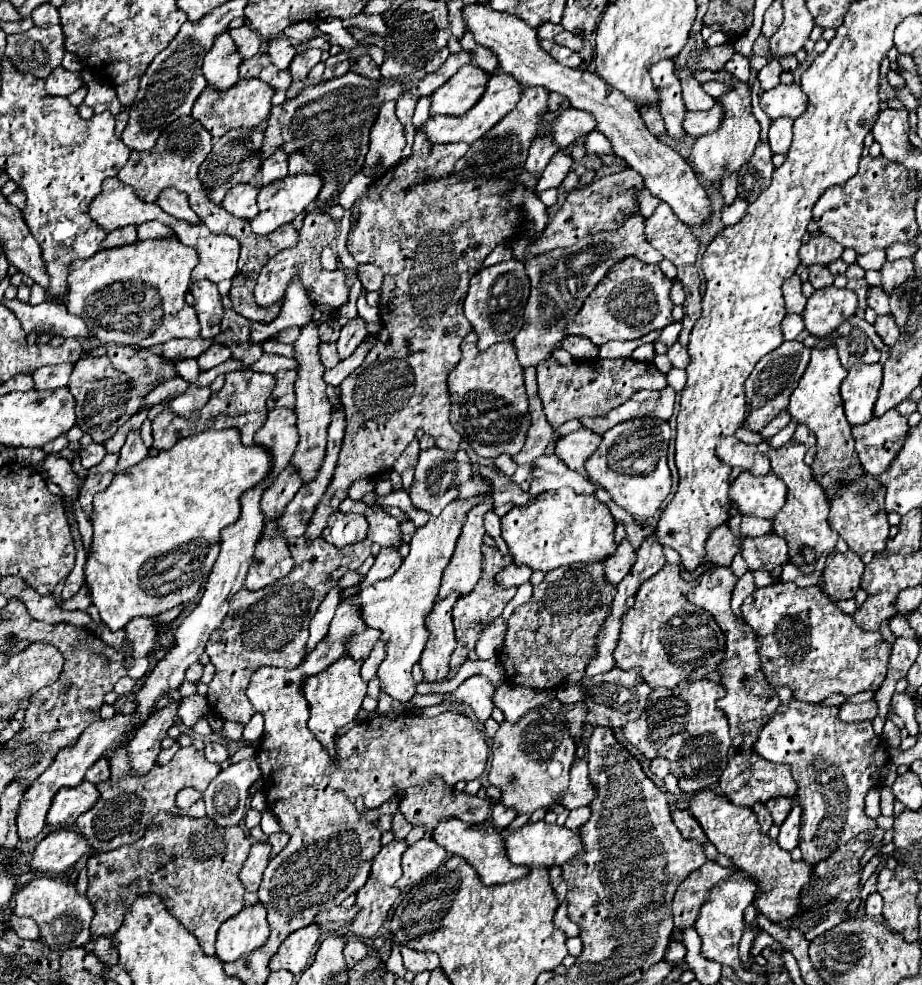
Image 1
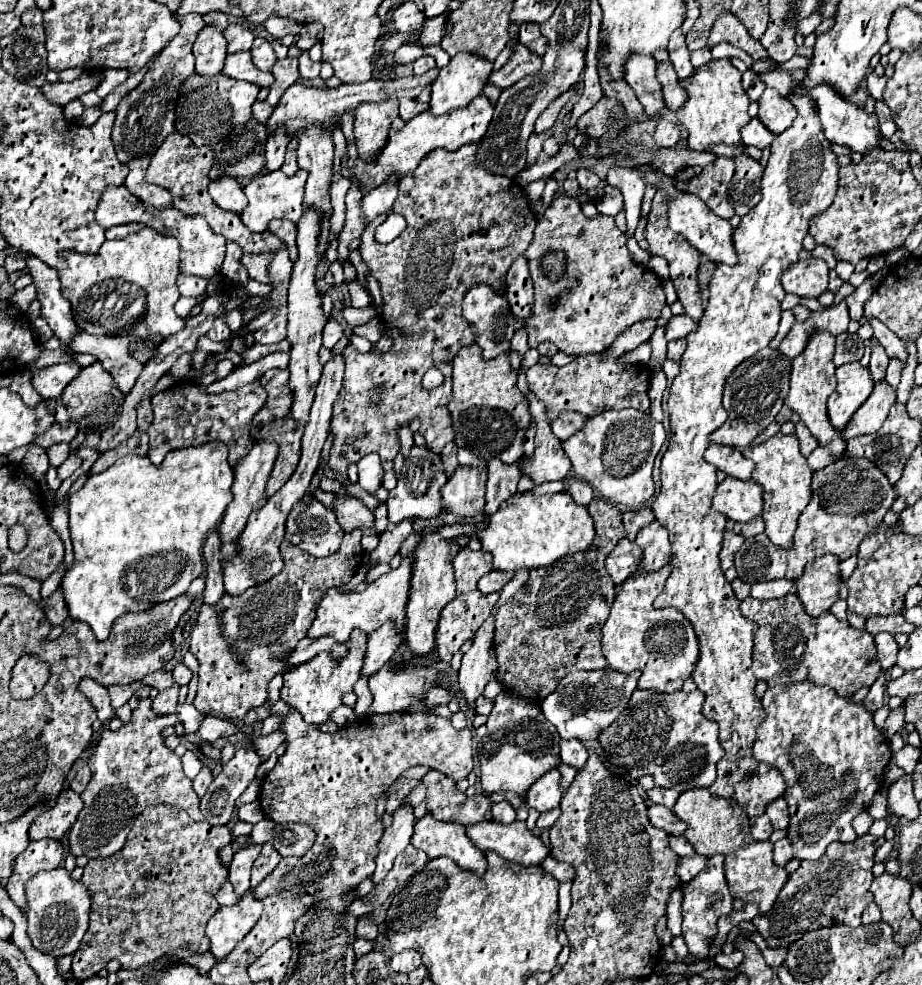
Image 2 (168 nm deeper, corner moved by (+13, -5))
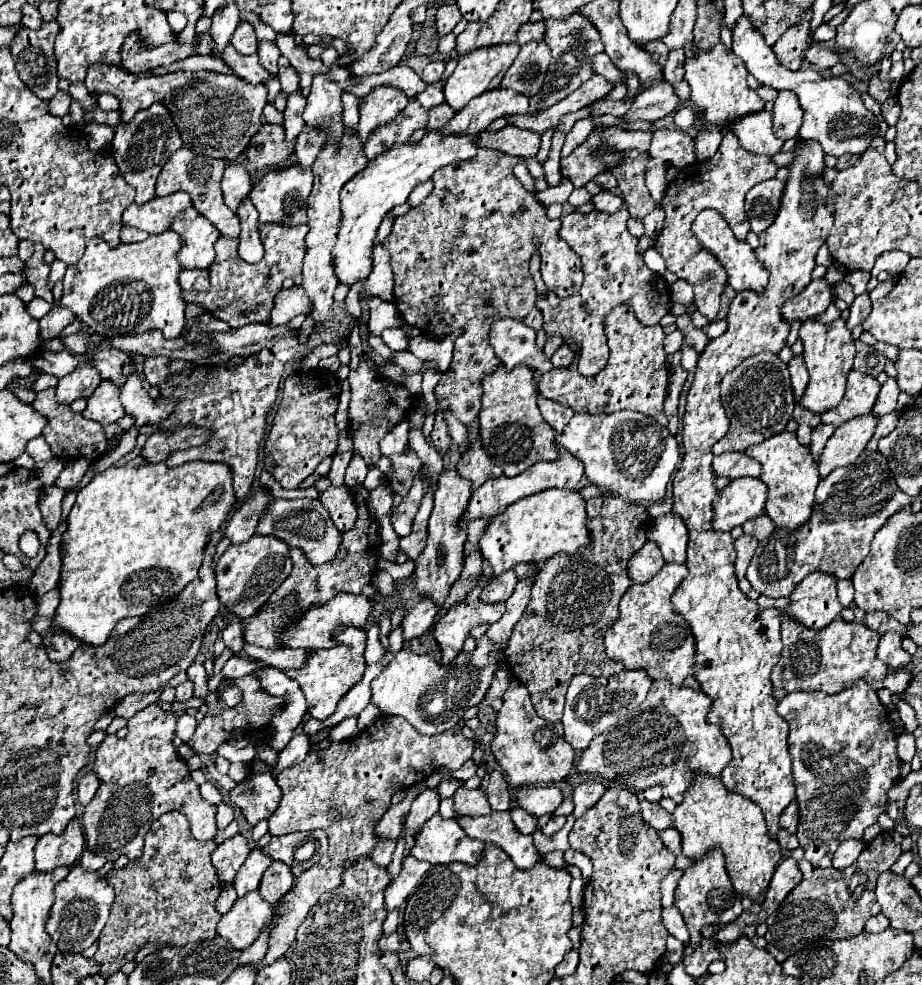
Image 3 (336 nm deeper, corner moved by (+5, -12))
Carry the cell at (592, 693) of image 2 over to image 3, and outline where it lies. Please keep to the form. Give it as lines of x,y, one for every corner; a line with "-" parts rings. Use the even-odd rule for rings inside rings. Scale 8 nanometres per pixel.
625,669
619,675
613,677
591,677
591,675
579,675
573,677
567,691
565,711
563,711
563,727
565,727
565,741
577,749
583,751
591,743
591,739
605,729
613,727
621,715
627,713
627,709
637,709
647,697
647,691
651,687
653,679
645,673
645,669

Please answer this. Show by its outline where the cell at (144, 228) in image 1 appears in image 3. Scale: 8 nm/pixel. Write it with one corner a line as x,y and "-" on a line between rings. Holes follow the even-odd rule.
123,227
121,229
121,241
123,243
139,243
139,241
145,241
149,235
141,229
133,229
133,227

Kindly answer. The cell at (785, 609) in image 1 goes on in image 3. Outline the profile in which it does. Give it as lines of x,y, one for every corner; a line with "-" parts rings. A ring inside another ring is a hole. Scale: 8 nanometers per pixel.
783,615
781,635
783,635
783,653
781,661
773,669
773,685
793,691
823,691
823,693
841,693
849,689
855,681
865,679
875,691
883,687
887,675
887,665
877,659
879,633
873,633
863,623
847,623
837,617
827,627
813,631
793,621
789,615

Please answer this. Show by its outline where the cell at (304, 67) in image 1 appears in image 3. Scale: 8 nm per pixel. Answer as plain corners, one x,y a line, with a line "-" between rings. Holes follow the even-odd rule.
289,65
289,67
279,67
279,73
277,73
279,81
281,81
281,91
279,95
275,97
275,107
279,111
285,109
285,101
287,101
287,95
299,91
299,75
297,71

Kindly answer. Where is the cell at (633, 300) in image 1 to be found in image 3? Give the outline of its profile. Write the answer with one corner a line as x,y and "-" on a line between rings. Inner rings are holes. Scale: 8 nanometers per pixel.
623,203
621,209
615,213
601,213
591,211
587,215
583,213
569,213
563,215
559,237
569,243
569,247
579,255
583,263
585,281
577,295
569,299
561,299
551,291
545,291
545,283
539,273
539,251
533,253
531,259
531,275
537,283
539,295
537,295
537,307
541,309
545,317
545,331
547,337
559,333
565,337
565,341
575,341
581,345
581,357
579,357
579,371
583,375
597,375
609,359
609,347
607,337
603,331
603,317
621,303
629,303
635,309
637,319
643,325
657,325
665,313
671,309
671,293
669,285
657,277
643,261
643,257
637,253
637,237
633,237
627,231
627,219
629,211

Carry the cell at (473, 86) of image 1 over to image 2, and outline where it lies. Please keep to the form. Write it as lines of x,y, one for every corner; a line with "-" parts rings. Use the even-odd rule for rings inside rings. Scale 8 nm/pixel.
459,52
445,68
441,68
439,78
431,84
429,112
441,116
449,110
465,108
481,94
485,82
489,80
491,68
493,62
475,54

